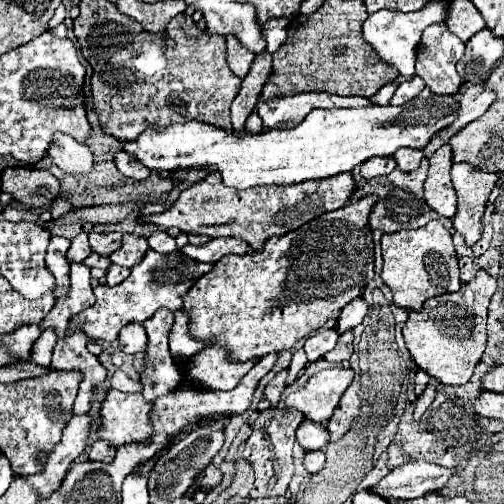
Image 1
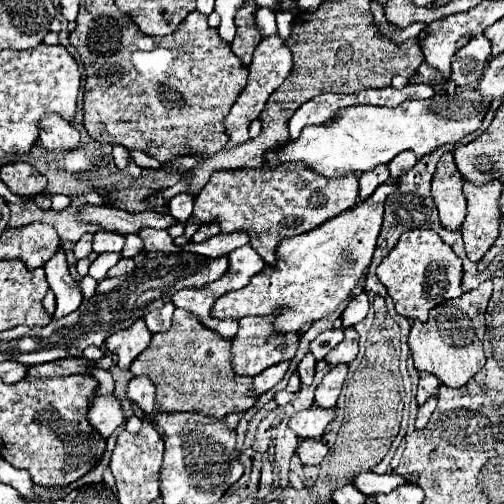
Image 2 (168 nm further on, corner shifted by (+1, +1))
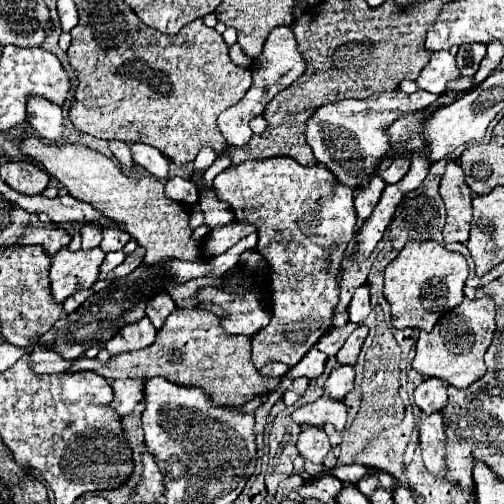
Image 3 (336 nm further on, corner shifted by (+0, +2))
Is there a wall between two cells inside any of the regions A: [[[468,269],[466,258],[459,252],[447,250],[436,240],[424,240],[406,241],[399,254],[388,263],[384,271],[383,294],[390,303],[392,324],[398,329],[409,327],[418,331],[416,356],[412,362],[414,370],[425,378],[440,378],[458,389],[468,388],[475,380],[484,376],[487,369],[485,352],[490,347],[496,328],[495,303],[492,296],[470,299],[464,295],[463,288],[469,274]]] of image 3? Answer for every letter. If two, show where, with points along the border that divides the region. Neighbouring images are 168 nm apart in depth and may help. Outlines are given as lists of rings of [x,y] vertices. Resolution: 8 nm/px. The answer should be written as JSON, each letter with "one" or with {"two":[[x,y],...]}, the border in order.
{"A":{"two":[[464,296],[460,303],[447,309],[429,330],[417,330]]}}

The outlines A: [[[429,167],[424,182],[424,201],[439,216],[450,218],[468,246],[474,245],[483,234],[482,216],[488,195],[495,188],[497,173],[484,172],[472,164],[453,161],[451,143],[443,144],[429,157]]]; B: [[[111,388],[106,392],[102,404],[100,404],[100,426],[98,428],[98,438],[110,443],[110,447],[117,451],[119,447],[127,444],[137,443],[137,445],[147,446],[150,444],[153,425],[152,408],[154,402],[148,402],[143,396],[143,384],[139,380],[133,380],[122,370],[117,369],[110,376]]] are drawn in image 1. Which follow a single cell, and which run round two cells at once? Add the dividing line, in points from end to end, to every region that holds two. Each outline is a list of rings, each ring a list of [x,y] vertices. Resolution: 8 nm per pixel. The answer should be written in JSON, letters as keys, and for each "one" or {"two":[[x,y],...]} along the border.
{"A":{"two":[[453,161],[450,166],[449,175],[456,196],[456,208],[452,218]]},"B":{"two":[[111,388],[114,387],[126,392],[139,391],[141,393]]}}

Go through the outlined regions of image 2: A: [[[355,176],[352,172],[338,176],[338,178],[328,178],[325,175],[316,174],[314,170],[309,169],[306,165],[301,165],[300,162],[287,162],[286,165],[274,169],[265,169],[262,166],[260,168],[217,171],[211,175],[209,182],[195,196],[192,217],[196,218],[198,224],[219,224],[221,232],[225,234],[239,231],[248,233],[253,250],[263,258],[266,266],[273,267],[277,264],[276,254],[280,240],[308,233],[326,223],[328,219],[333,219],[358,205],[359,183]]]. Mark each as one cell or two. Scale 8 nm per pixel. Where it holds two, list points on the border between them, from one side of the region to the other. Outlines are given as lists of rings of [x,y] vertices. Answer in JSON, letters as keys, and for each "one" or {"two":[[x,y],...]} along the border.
{"A":"one"}

